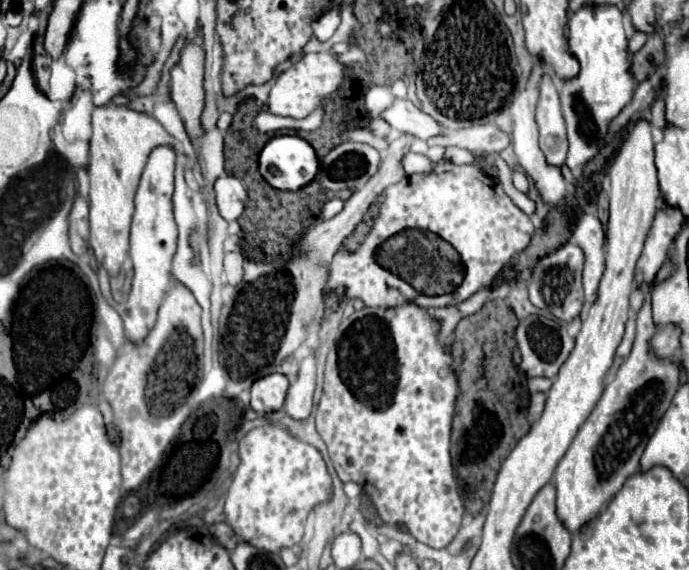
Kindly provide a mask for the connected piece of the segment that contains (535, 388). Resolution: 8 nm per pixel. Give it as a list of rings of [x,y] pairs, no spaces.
[[[534,377],[528,381],[530,393],[546,393],[550,389],[550,385],[552,385],[552,381],[546,377]]]

